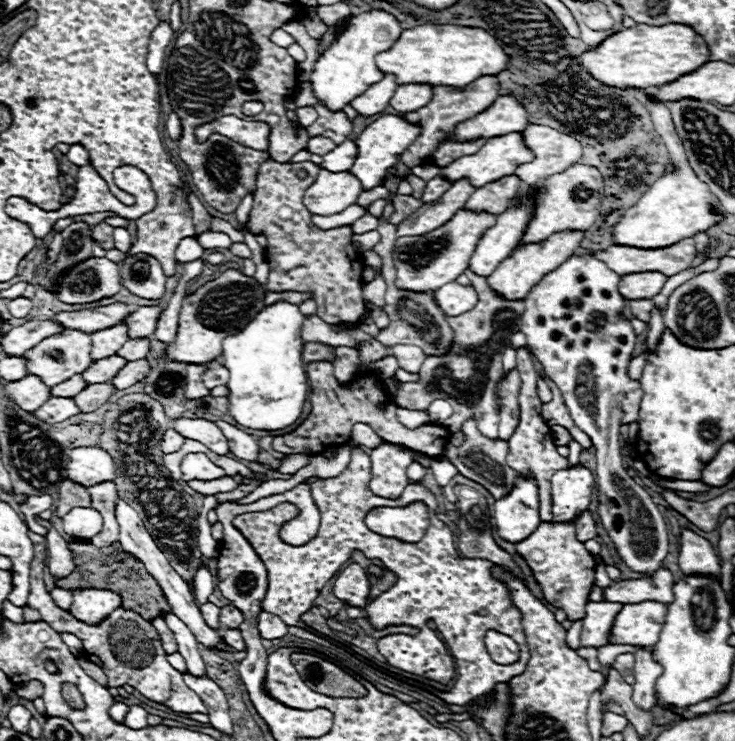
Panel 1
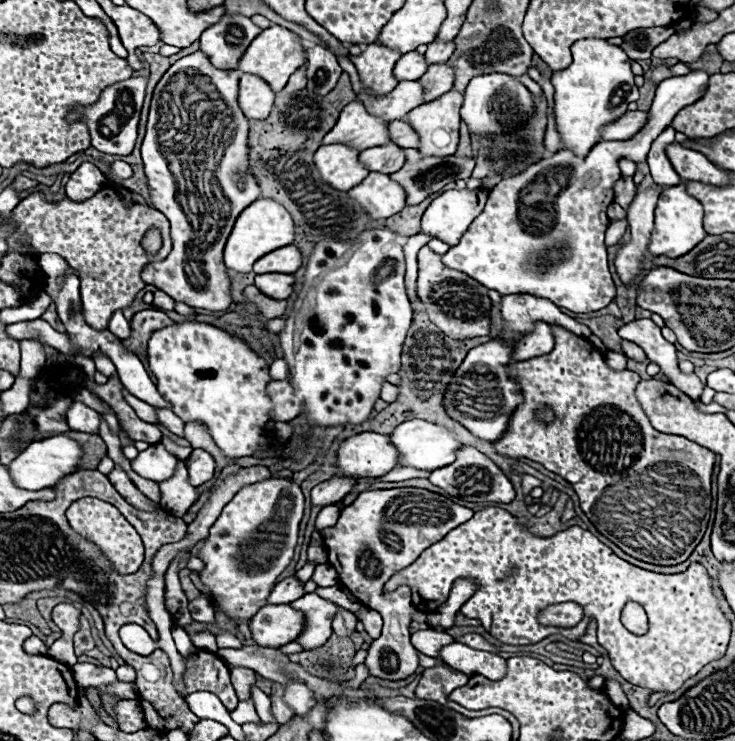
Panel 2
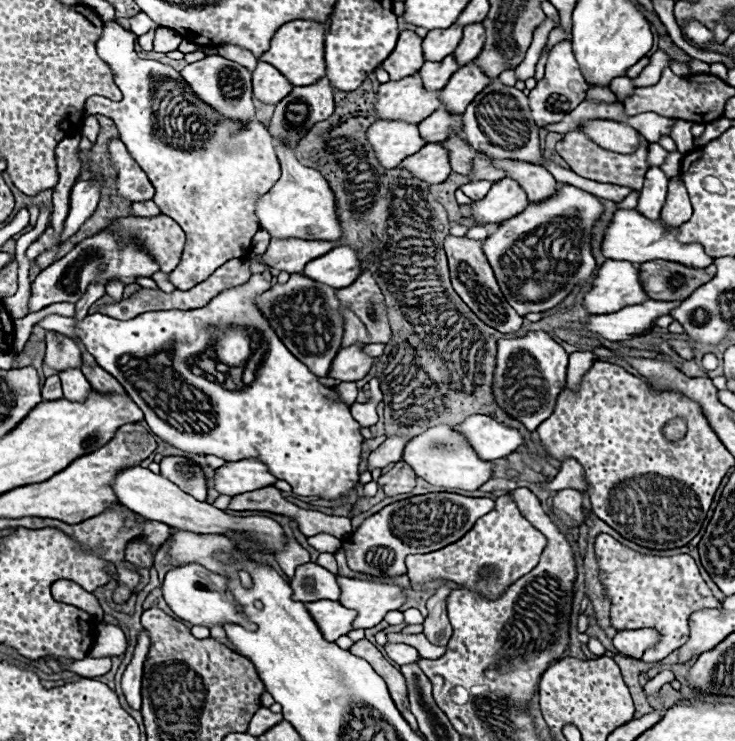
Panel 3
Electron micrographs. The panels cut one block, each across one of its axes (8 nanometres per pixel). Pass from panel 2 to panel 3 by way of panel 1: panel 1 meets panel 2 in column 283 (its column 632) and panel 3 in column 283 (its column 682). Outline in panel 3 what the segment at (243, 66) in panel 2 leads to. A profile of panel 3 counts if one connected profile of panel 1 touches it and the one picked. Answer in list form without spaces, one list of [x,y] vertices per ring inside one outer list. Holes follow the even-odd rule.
[[[292,20],[280,26],[272,38],[270,50],[262,54],[262,62],[276,66],[294,86],[310,86],[318,82],[326,72],[324,68],[324,36],[326,24],[314,20]]]

